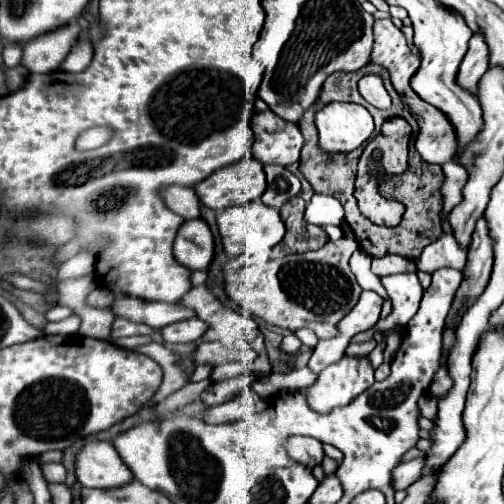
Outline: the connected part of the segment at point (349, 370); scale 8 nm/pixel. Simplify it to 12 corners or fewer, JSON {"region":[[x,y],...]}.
{"region":[[344,355],[308,389],[318,413],[348,405],[374,385],[368,357]]}

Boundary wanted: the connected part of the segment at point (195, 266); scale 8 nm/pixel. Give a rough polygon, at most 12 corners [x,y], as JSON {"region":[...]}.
{"region":[[204,219],[182,223],[174,257],[208,271],[214,239]]}

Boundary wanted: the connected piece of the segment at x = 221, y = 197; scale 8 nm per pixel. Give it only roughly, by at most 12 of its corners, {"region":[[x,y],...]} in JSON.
{"region":[[254,157],[214,171],[194,187],[202,205],[222,211],[266,189]]}

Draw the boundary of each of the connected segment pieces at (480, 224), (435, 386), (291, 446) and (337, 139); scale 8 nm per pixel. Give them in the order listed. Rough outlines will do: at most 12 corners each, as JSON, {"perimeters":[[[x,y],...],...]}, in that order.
{"perimeters":[[[486,219],[476,221],[462,285],[446,329],[464,305],[484,293],[492,271],[492,239]],[[444,357],[442,367],[434,377],[434,383],[430,385],[436,397],[444,395],[452,381],[446,375]],[[290,437],[286,451],[294,461],[314,469],[324,459],[322,443]],[[358,103],[316,113],[320,147],[348,153],[374,131]]]}

